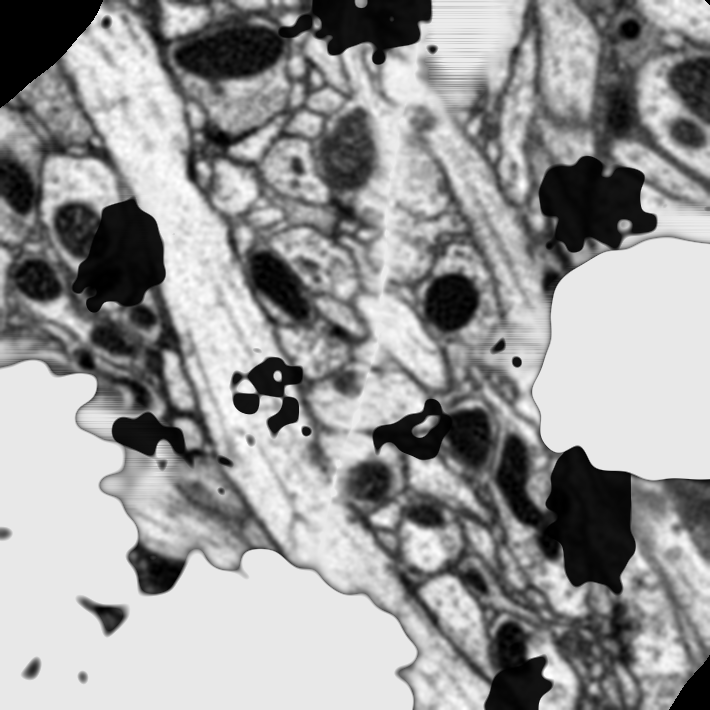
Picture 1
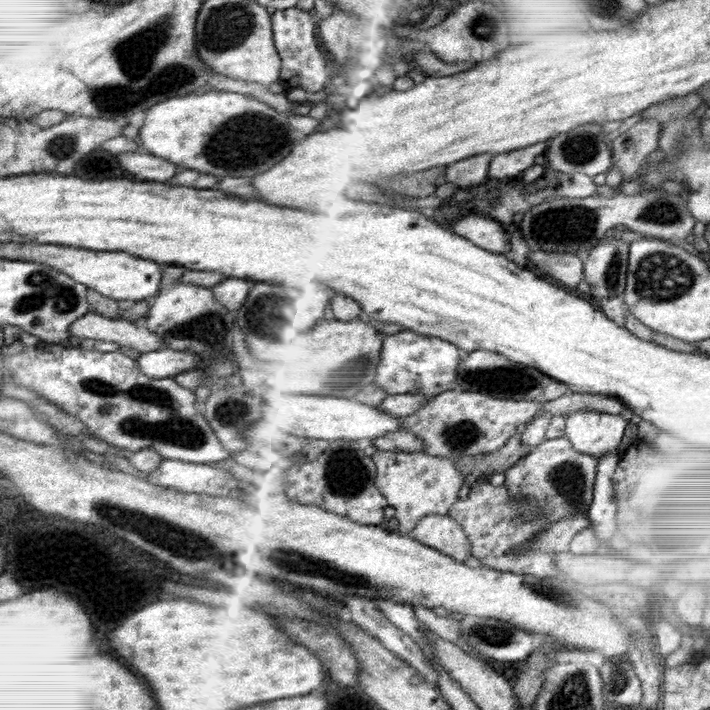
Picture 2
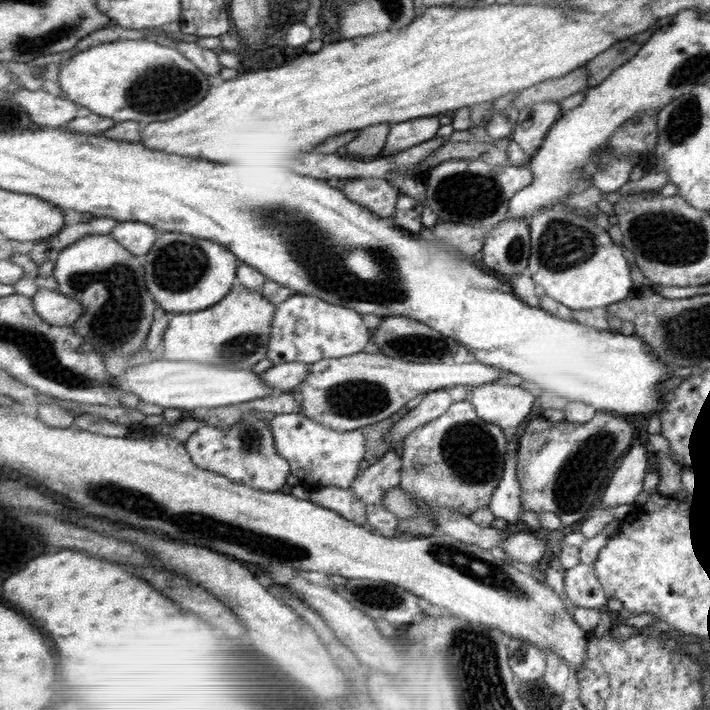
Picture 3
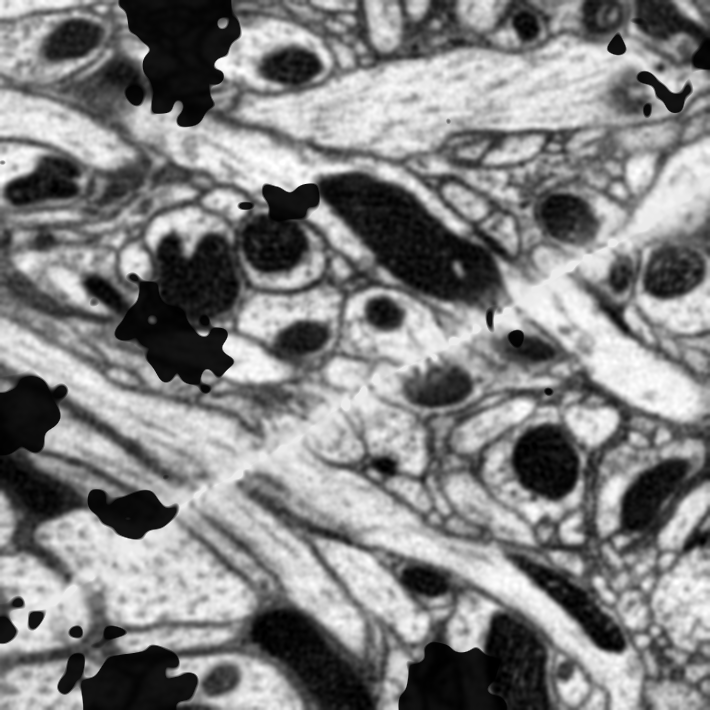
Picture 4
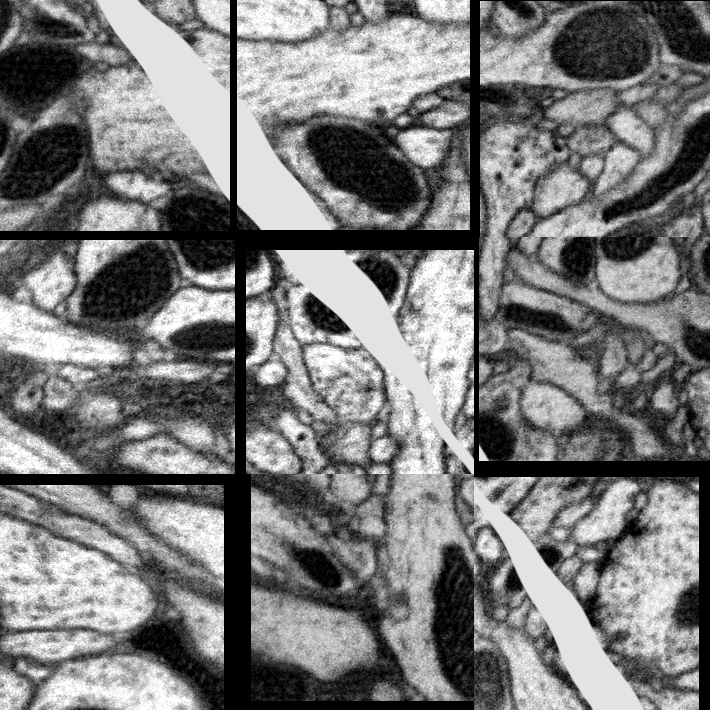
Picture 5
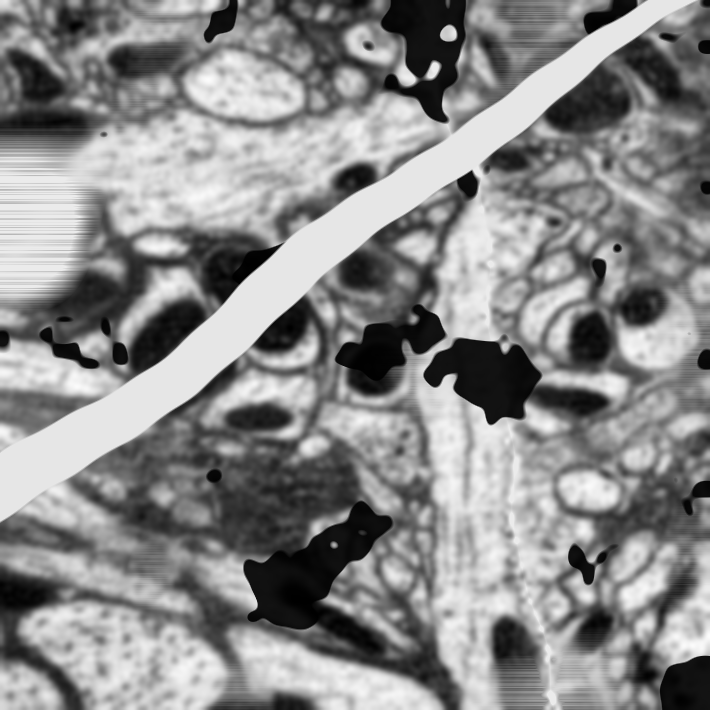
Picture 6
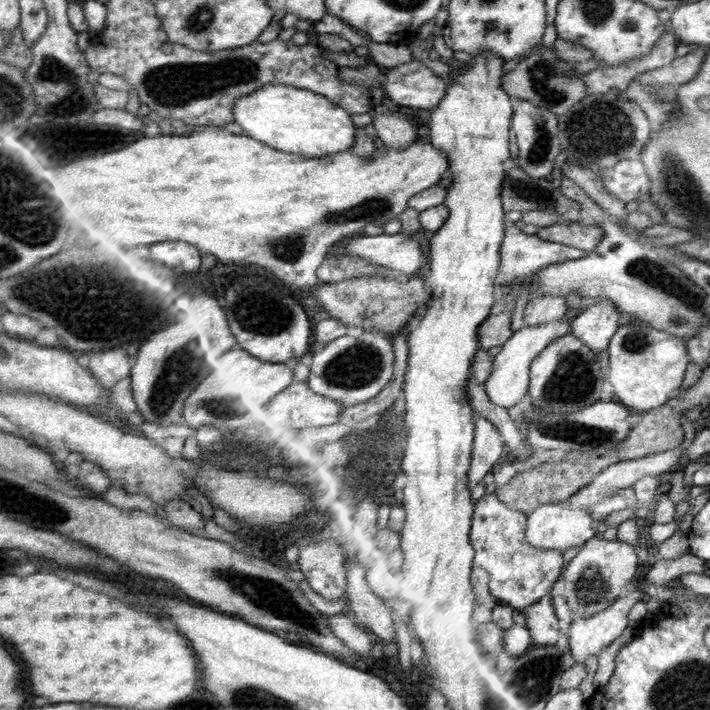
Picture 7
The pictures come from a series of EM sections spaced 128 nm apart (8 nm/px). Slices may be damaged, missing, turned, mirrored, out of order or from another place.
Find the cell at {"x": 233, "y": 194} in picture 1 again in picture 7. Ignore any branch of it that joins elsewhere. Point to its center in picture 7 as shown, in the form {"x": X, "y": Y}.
{"x": 556, "y": 527}

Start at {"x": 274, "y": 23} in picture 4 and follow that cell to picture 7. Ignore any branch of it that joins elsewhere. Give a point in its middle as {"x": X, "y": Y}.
{"x": 290, "y": 120}

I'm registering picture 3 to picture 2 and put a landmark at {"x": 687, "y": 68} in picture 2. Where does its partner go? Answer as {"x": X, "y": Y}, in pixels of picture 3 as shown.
{"x": 593, "y": 33}

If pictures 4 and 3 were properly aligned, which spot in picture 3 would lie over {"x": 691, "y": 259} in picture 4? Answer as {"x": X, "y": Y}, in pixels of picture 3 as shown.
{"x": 580, "y": 235}

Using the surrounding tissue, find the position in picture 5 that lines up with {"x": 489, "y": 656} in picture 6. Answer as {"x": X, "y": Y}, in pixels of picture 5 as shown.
{"x": 430, "y": 577}

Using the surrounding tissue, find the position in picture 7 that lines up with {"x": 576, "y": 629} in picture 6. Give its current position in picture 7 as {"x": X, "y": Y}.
{"x": 540, "y": 654}

